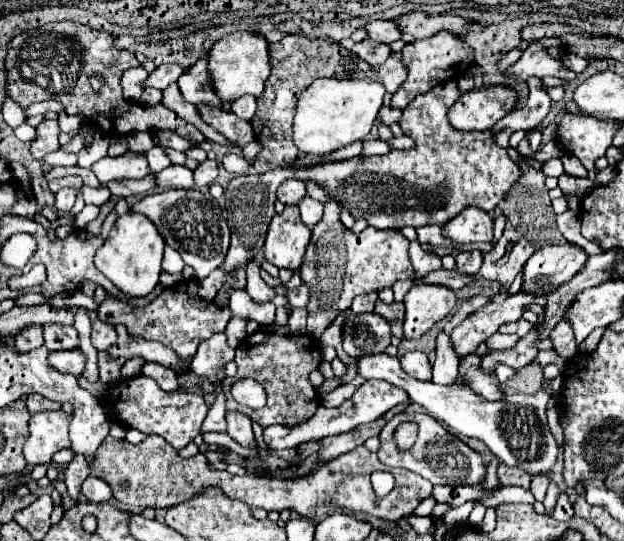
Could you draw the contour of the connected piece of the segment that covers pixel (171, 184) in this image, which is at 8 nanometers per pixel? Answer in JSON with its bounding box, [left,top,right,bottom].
[155,166,195,190]

